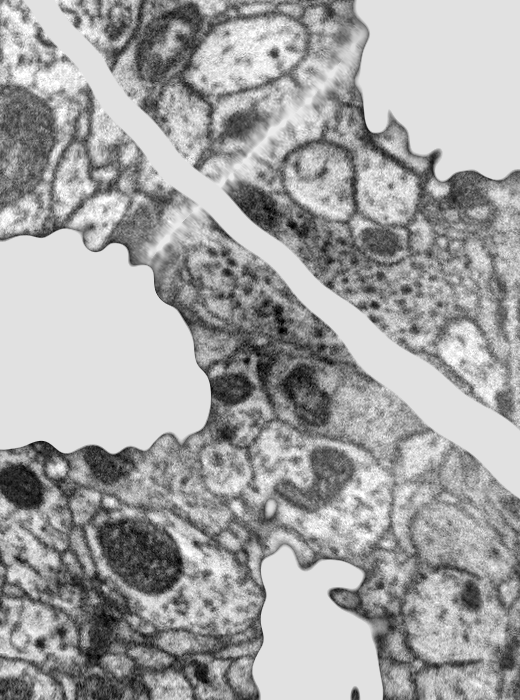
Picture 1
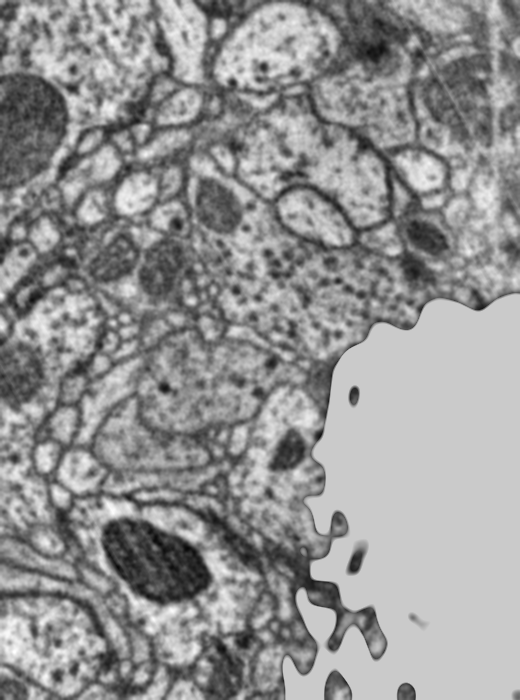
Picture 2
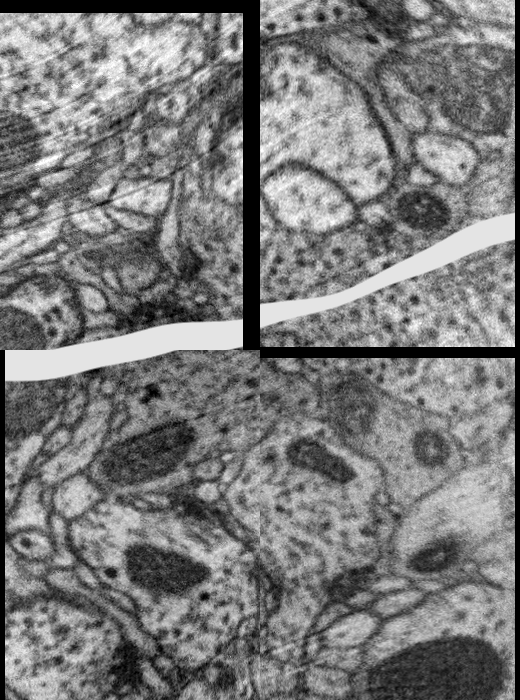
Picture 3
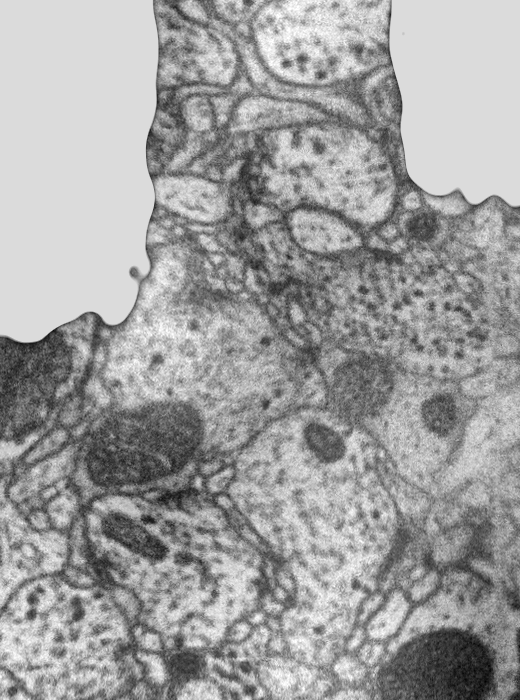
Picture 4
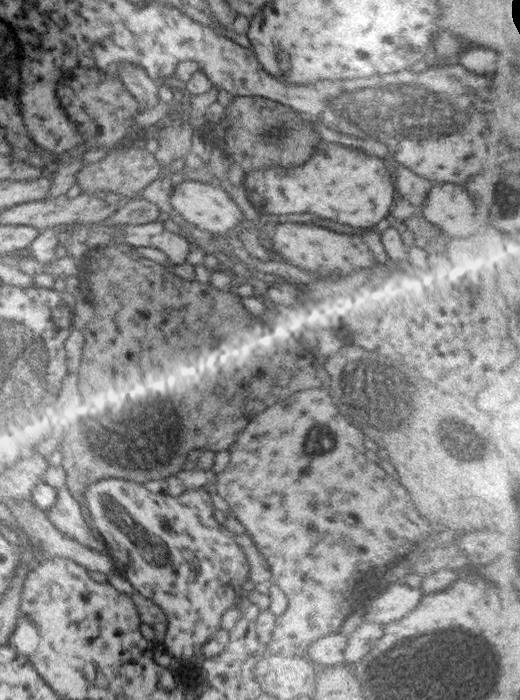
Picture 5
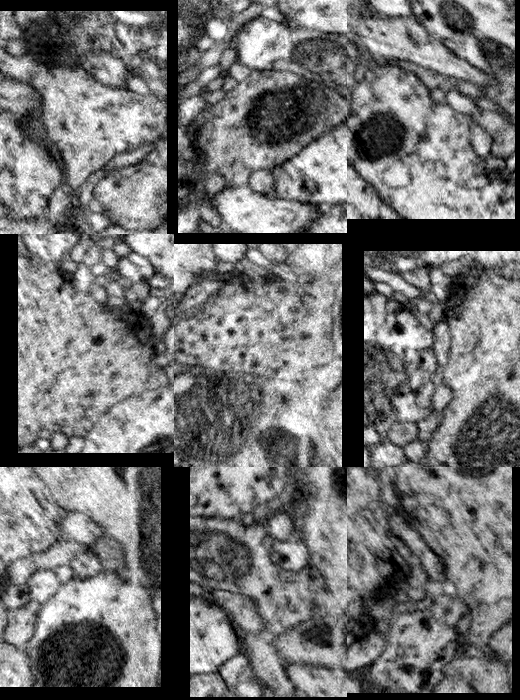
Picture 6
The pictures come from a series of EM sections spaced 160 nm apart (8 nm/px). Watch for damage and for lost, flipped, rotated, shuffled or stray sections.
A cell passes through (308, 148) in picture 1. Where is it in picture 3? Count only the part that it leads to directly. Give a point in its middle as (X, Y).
(300, 203)

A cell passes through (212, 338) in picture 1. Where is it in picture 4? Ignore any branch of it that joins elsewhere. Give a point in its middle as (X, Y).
(44, 473)

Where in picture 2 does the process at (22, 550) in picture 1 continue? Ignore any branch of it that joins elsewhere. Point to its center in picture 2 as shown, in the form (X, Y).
(59, 332)

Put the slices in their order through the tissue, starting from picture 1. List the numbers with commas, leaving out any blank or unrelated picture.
1, 2, 3, 4, 5, 6

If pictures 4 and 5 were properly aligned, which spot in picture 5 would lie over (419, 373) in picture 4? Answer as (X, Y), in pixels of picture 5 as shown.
(422, 383)

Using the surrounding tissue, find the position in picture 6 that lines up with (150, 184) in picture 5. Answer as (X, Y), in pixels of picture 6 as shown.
(152, 199)

